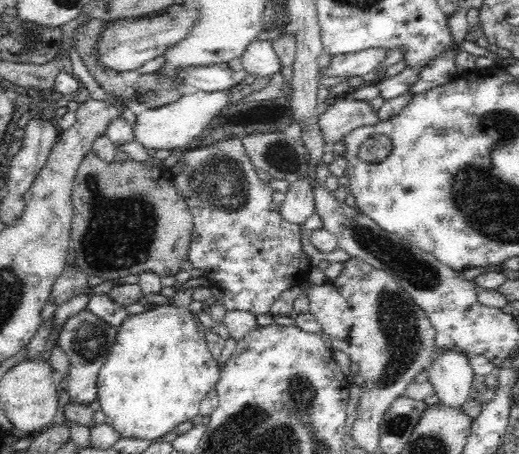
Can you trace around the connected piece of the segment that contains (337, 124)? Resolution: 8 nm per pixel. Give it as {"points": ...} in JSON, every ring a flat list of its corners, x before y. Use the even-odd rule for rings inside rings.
{"points":[[339,99,333,105,328,105,323,114,317,113,317,122,324,145,332,149,335,143,341,141,353,129,379,123,379,114,369,101]]}

